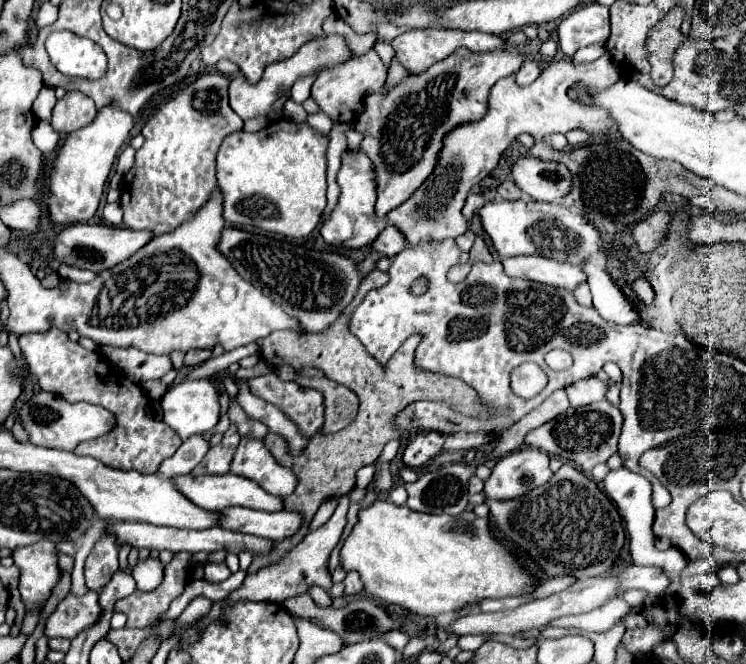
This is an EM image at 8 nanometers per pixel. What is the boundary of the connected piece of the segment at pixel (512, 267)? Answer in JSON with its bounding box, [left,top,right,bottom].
[502,255,586,291]

